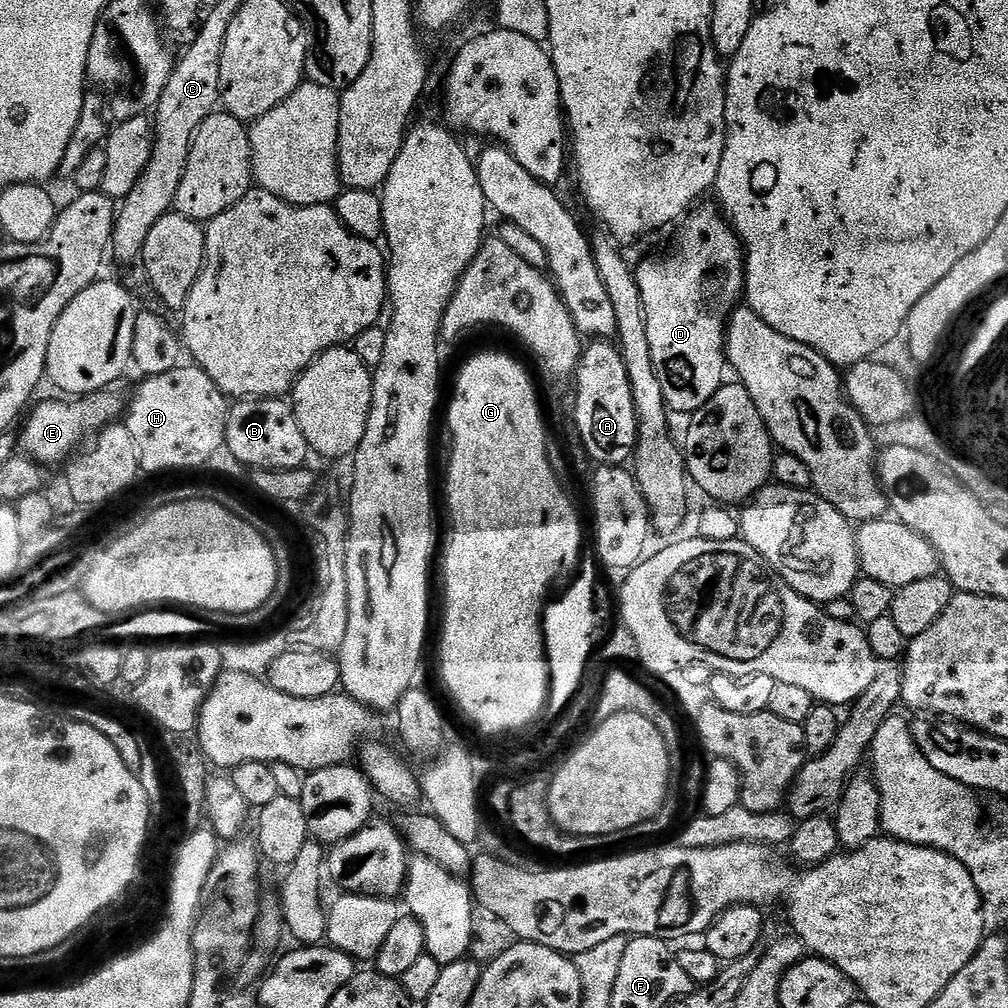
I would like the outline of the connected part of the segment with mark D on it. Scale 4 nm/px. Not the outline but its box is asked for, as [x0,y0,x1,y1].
[634,207,746,413]

